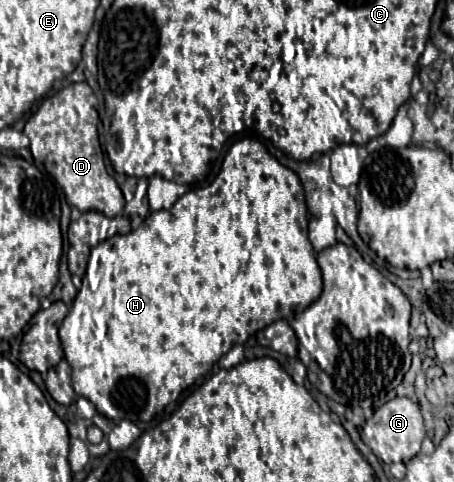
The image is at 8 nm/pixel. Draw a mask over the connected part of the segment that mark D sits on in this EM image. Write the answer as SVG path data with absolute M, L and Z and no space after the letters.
M86 82L70 84L40 104L38 112L26 122L23 132L30 140L29 148L34 162L42 164L56 178L70 206L78 208L80 212L100 210L112 218L122 212L124 196L114 178L110 178L106 172L98 138L99 116L94 110L96 104L97 97Z

